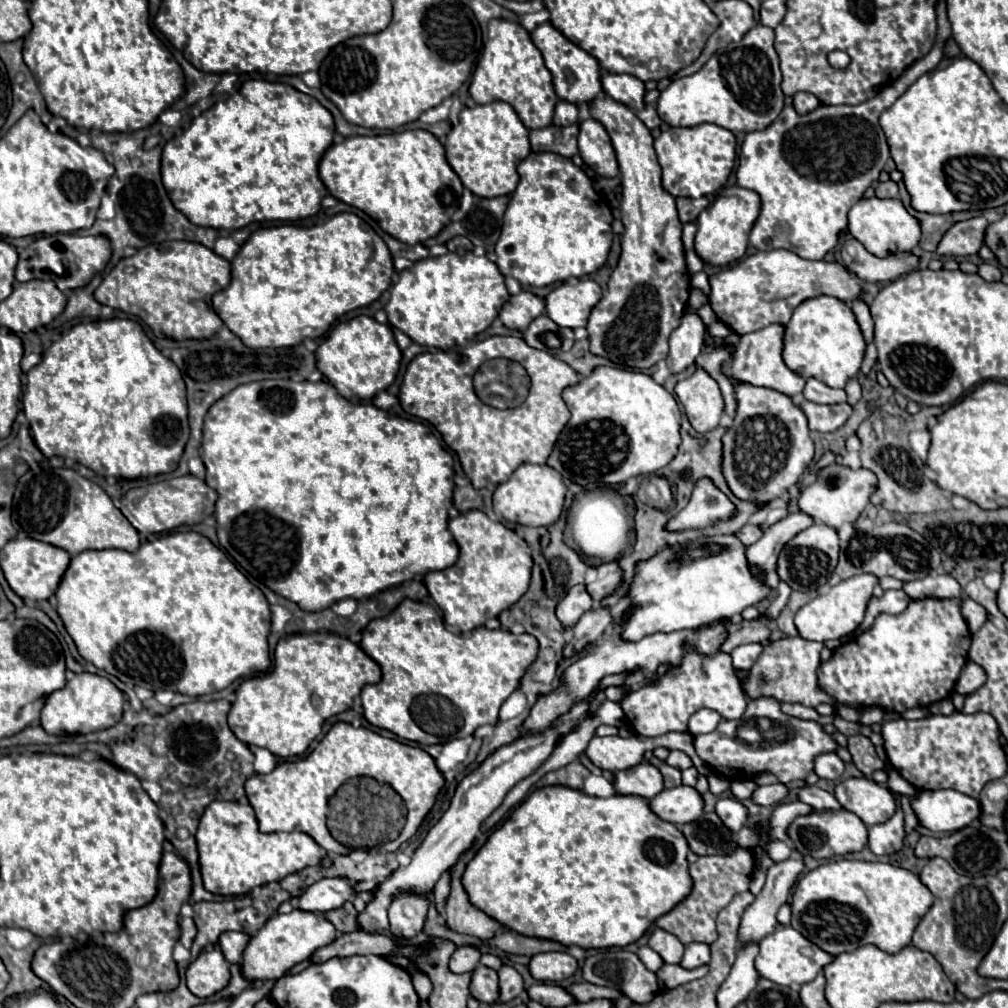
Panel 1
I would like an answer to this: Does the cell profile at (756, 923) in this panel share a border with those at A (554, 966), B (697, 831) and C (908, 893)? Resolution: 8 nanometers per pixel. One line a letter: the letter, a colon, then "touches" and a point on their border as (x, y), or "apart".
A: apart
B: apart
C: touches (793, 886)

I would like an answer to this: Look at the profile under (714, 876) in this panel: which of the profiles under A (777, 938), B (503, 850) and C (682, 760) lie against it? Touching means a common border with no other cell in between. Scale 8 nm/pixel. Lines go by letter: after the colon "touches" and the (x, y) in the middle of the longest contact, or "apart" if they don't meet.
A: apart
B: touches (684, 898)
C: apart

